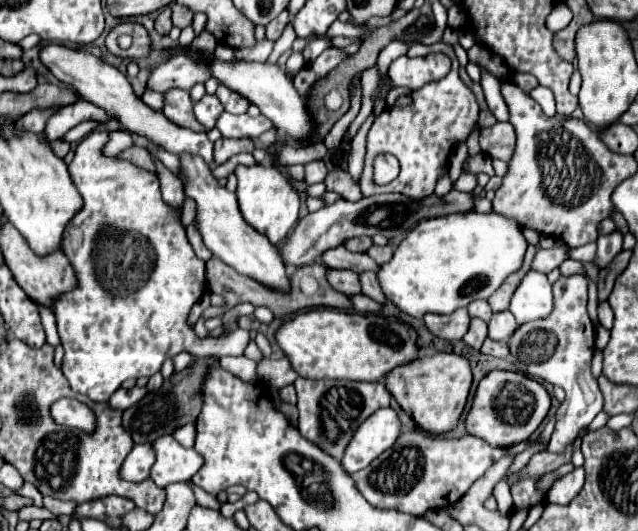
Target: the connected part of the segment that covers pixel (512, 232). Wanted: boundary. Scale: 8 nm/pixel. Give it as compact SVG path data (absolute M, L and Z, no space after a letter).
M454 213L446 217L434 217L418 223L394 249L394 255L388 263L378 269L378 283L390 303L400 311L422 319L426 313L450 313L460 307L466 307L470 301L488 299L506 279L522 265L526 253L526 239L520 225L514 219L502 217L498 213Z

